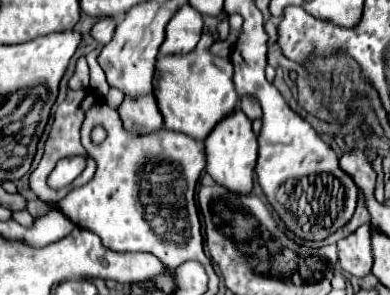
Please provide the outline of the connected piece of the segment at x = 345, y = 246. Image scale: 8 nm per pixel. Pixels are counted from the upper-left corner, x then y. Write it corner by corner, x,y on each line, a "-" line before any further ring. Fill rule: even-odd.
370,223
360,225
352,235
338,241
338,259
344,273
358,269
357,277
368,274
373,265
372,243
368,243

